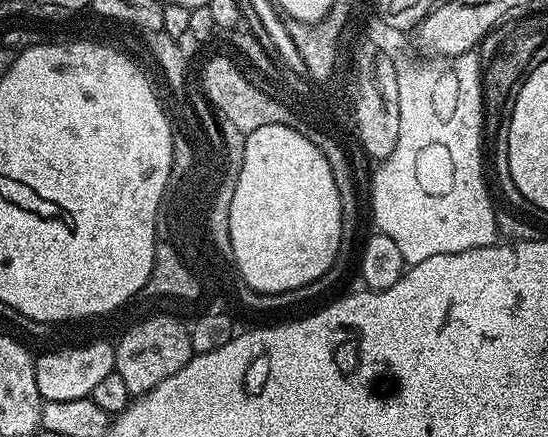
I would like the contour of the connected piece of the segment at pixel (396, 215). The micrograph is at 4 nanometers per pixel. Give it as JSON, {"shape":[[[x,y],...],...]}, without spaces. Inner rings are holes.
{"shape":[[[475,51],[463,52],[460,56],[425,59],[425,64],[397,63],[398,74],[398,140],[394,142],[394,150],[390,155],[375,165],[376,173],[372,176],[372,220],[377,224],[379,235],[394,238],[398,250],[402,254],[405,265],[426,262],[426,258],[434,258],[434,254],[458,254],[462,250],[485,248],[497,243],[498,233],[495,224],[496,208],[488,197],[488,188],[484,185],[484,160],[480,157],[482,149],[482,133],[484,130],[484,99],[480,89],[480,58]]]}

